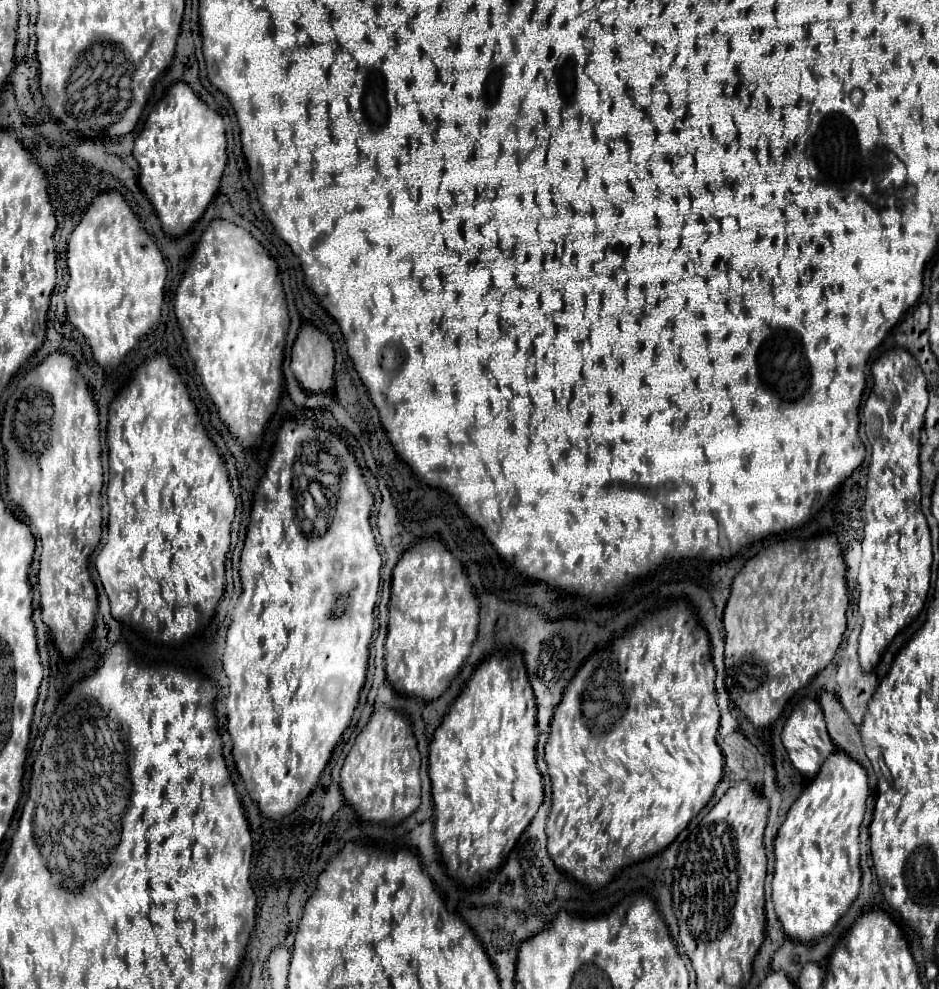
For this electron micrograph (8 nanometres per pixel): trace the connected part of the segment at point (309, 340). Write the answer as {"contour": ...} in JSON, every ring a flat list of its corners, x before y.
{"contour":[[302,323,292,347,290,369,306,391,330,391,334,383,332,339,316,325]]}

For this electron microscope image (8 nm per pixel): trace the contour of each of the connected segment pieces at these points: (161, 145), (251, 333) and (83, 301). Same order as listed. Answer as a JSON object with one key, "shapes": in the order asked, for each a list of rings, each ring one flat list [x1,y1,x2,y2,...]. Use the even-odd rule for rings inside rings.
{"shapes":[[[176,81,164,93,164,97,150,111,142,131,134,139,134,157,140,165,140,185,154,205,162,229,174,237,186,233,194,221,198,221,218,191,222,171,226,167,226,133,222,117,212,111,198,93,186,83]],[[212,219,198,241,190,257,190,265,184,271,176,291,174,313,180,323,188,353,196,363,196,373,202,377,210,399,218,407,220,419,244,447,254,447,258,443,258,437,276,411,280,397,280,367,286,331,290,325,288,307,284,303,284,291,280,285,276,261,270,257,266,247,250,235,250,231,224,219]],[[104,191,94,197,90,209,70,233,66,255,70,271,66,287,68,321,88,341,96,363,118,367,140,337,160,321,168,273,164,257,118,191]]]}

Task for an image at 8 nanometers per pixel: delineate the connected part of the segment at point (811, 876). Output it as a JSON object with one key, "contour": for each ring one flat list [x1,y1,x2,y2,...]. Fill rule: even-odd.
{"contour":[[832,751,816,777,808,783,804,793,790,807,786,821,778,829,774,839,774,881,772,881,772,901,776,915,784,927,784,933,802,943,814,943,826,933,830,933,836,921,848,911,852,901,860,891,860,849,858,849,858,829,864,819,868,799,868,775,864,767,852,759,846,751]]}

